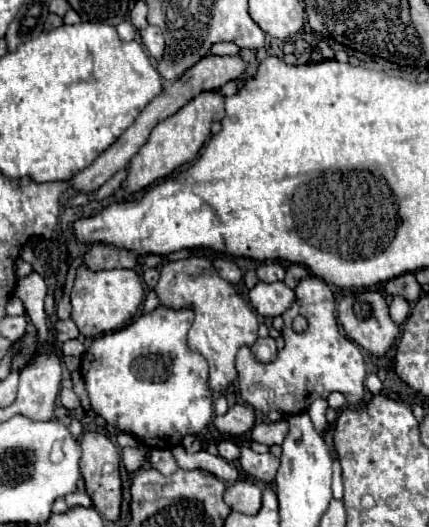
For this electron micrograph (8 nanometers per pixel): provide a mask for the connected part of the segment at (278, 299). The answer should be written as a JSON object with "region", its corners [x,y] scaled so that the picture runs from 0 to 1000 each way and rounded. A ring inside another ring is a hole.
{"region":[[[599,537],[580,552],[580,571],[594,590],[613,602],[646,602],[660,598],[688,571],[688,556],[660,537]]]}

